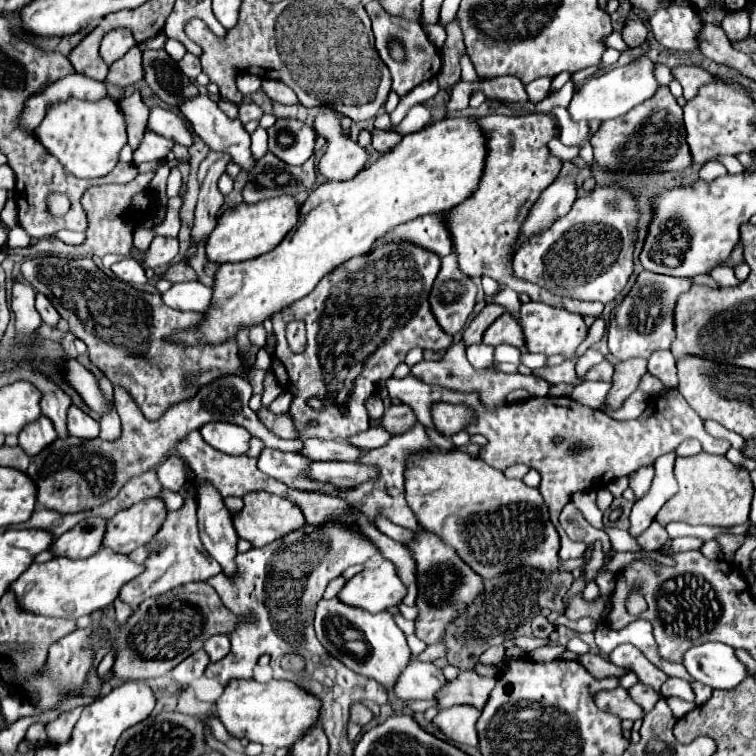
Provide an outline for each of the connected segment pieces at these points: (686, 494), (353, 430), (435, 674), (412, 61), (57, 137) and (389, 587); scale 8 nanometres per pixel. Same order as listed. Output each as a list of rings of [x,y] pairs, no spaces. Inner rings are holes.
[[[700,452],[696,456],[676,458],[674,474],[680,484],[680,492],[672,496],[656,514],[656,520],[662,526],[666,526],[668,522],[710,526],[738,526],[748,522],[754,486],[750,480],[750,472],[746,468],[734,466],[726,456]]]
[[[440,214],[420,216],[416,220],[400,224],[396,226],[396,230],[380,238],[372,248],[376,248],[372,254],[356,256],[344,262],[340,268],[324,276],[324,280],[320,280],[320,284],[308,296],[304,296],[296,304],[272,316],[274,334],[276,334],[276,350],[272,354],[272,372],[276,374],[276,380],[282,386],[282,390],[288,390],[292,394],[290,416],[292,420],[296,420],[296,428],[300,428],[300,436],[298,436],[300,440],[308,440],[310,436],[318,436],[320,440],[348,440],[368,430],[370,418],[366,410],[366,400],[372,394],[376,394],[378,380],[392,378],[394,368],[400,362],[404,362],[410,348],[418,346],[424,350],[428,348],[428,350],[440,352],[452,344],[452,336],[440,330],[428,304],[432,282],[440,270],[440,258],[452,252],[452,240],[450,240],[448,230],[444,228],[444,220],[440,218]],[[392,240],[410,242],[410,244],[390,244]],[[290,320],[304,320],[308,328],[308,342],[306,342],[304,352],[300,354],[290,352],[286,338],[284,338],[284,328]],[[314,396],[322,400],[324,410],[314,410],[308,406],[308,400]],[[312,420],[316,420],[318,426],[310,426],[308,422]]]
[[[414,660],[398,678],[394,692],[404,700],[436,700],[436,692],[440,692],[446,682],[448,680],[442,674],[442,668],[432,662]]]
[[[368,2],[366,10],[368,10],[370,18],[372,18],[372,28],[374,28],[374,38],[376,38],[376,50],[380,52],[382,60],[386,62],[386,66],[390,68],[390,74],[392,74],[391,89],[396,90],[400,97],[405,96],[414,87],[422,84],[422,82],[434,78],[440,72],[440,68],[442,68],[440,50],[428,42],[428,38],[426,38],[426,34],[424,34],[424,30],[422,30],[420,24],[384,12],[384,8],[382,8],[380,2]],[[390,42],[398,42],[404,48],[406,58],[402,62],[396,62],[390,56]]]
[[[106,94],[96,102],[68,98],[48,104],[46,116],[34,130],[34,136],[70,174],[78,178],[96,178],[106,176],[118,164],[120,150],[128,144],[126,128],[128,122],[120,106],[120,98]]]
[[[384,560],[378,568],[362,570],[354,578],[350,578],[338,592],[340,602],[354,608],[364,608],[370,614],[400,604],[404,596],[406,588],[400,582],[392,562],[388,560]]]

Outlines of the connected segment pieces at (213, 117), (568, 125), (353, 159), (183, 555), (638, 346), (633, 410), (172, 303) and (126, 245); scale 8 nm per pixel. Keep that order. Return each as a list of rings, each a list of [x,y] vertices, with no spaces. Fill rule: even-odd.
[[[196,96],[190,100],[184,100],[184,104],[180,106],[180,112],[186,116],[186,120],[192,124],[192,130],[206,142],[206,146],[214,152],[224,152],[228,156],[232,156],[232,162],[236,162],[242,172],[252,172],[252,168],[256,166],[256,158],[252,156],[250,150],[250,134],[246,132],[246,128],[240,124],[240,120],[230,120],[218,106],[214,100],[210,100],[208,96]]]
[[[554,106],[552,112],[556,114],[560,126],[562,126],[562,134],[560,140],[566,146],[578,146],[580,148],[580,158],[584,158],[584,162],[592,168],[594,164],[594,148],[590,144],[590,128],[586,122],[572,122],[568,116],[568,110],[562,106]]]
[[[322,110],[316,116],[314,128],[328,140],[328,150],[322,156],[318,170],[326,180],[352,180],[358,172],[366,168],[366,162],[370,160],[370,150],[346,138],[334,124],[340,124],[338,112]]]
[[[184,498],[184,506],[180,510],[170,510],[160,526],[160,532],[146,544],[146,548],[150,550],[150,556],[144,560],[144,572],[140,576],[136,576],[134,580],[130,580],[128,584],[124,584],[124,588],[120,590],[120,598],[122,602],[130,604],[130,606],[138,606],[140,602],[144,602],[146,598],[152,596],[160,596],[164,592],[168,592],[170,588],[188,584],[188,582],[198,582],[198,580],[208,580],[212,576],[216,576],[222,568],[216,560],[212,560],[212,556],[208,556],[208,552],[204,552],[204,546],[198,538],[198,518],[196,518],[196,498]]]
[[[642,270],[626,294],[626,298],[612,310],[608,322],[608,348],[618,360],[650,358],[652,352],[670,350],[674,340],[674,306],[678,296],[692,288],[692,278],[674,278]]]
[[[632,394],[616,412],[606,412],[608,416],[612,418],[618,418],[618,420],[628,420],[628,418],[636,418],[644,412],[646,408],[646,402],[648,402],[648,394]]]
[[[180,282],[172,284],[168,292],[164,292],[162,300],[174,310],[194,310],[204,312],[210,306],[212,288],[202,286],[200,282]]]
[[[152,172],[148,174],[138,174],[132,182],[128,184],[102,184],[102,186],[92,186],[82,194],[82,208],[88,214],[90,226],[86,230],[86,242],[80,246],[68,246],[62,244],[60,240],[40,240],[38,244],[30,246],[30,256],[42,256],[42,254],[66,254],[66,256],[106,256],[106,254],[128,254],[132,248],[132,228],[128,226],[130,222],[130,200],[134,194],[142,192],[148,188],[148,182],[152,180]]]

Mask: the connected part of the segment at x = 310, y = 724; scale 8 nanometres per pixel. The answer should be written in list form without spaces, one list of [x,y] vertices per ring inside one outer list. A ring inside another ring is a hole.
[[[232,680],[216,700],[216,712],[234,738],[246,738],[268,748],[290,750],[300,736],[320,726],[320,700],[290,680]]]

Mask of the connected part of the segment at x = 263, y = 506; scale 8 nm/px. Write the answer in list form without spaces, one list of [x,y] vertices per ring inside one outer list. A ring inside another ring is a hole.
[[[248,492],[248,496],[242,496],[242,500],[244,500],[244,508],[234,518],[234,528],[240,538],[250,540],[258,548],[270,544],[272,540],[284,538],[288,532],[294,532],[306,526],[306,520],[300,508],[296,508],[296,504],[292,504],[290,500],[284,500],[280,496],[272,496],[266,492]]]

